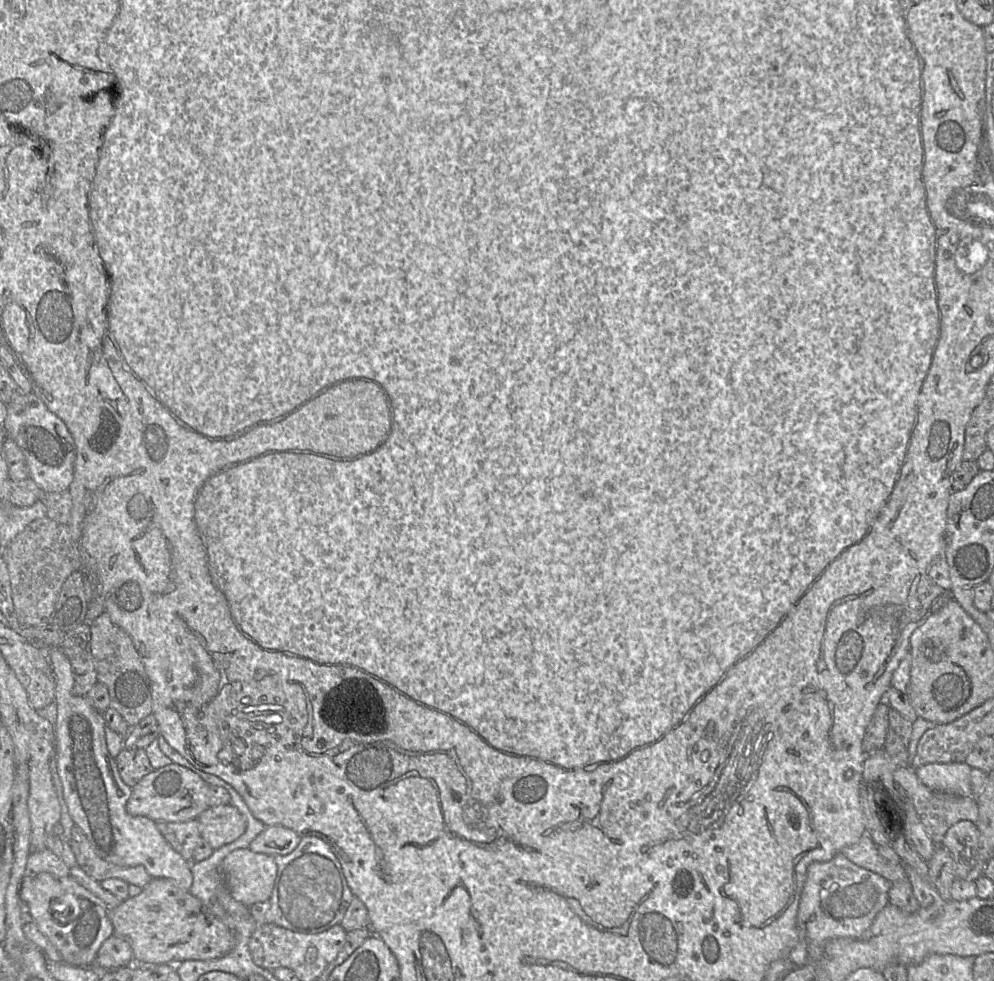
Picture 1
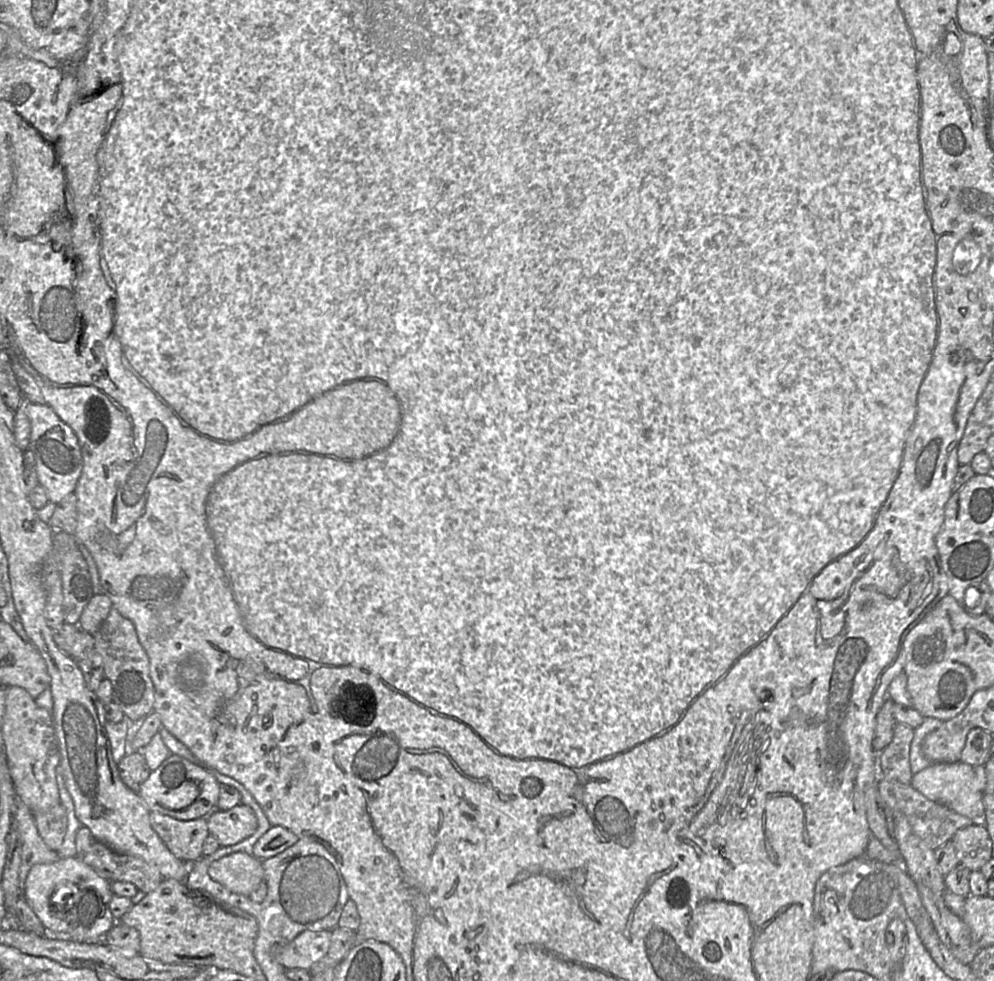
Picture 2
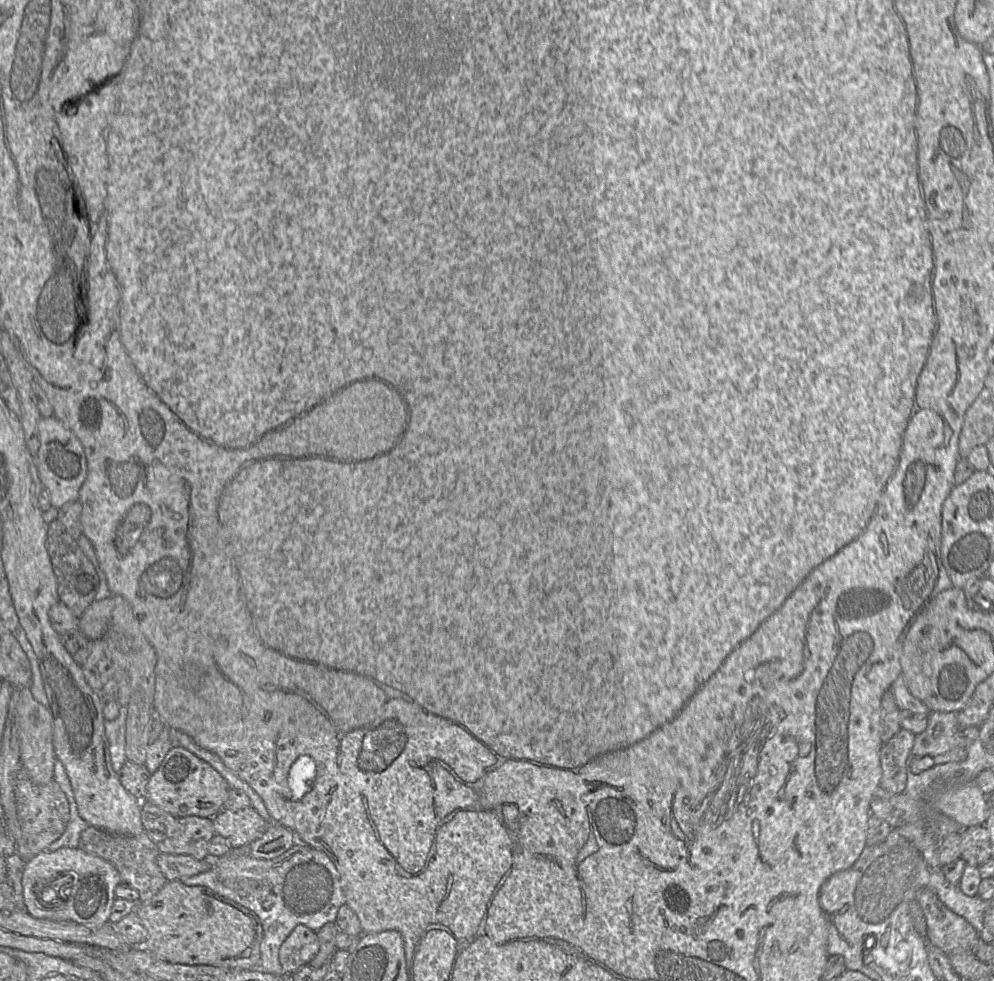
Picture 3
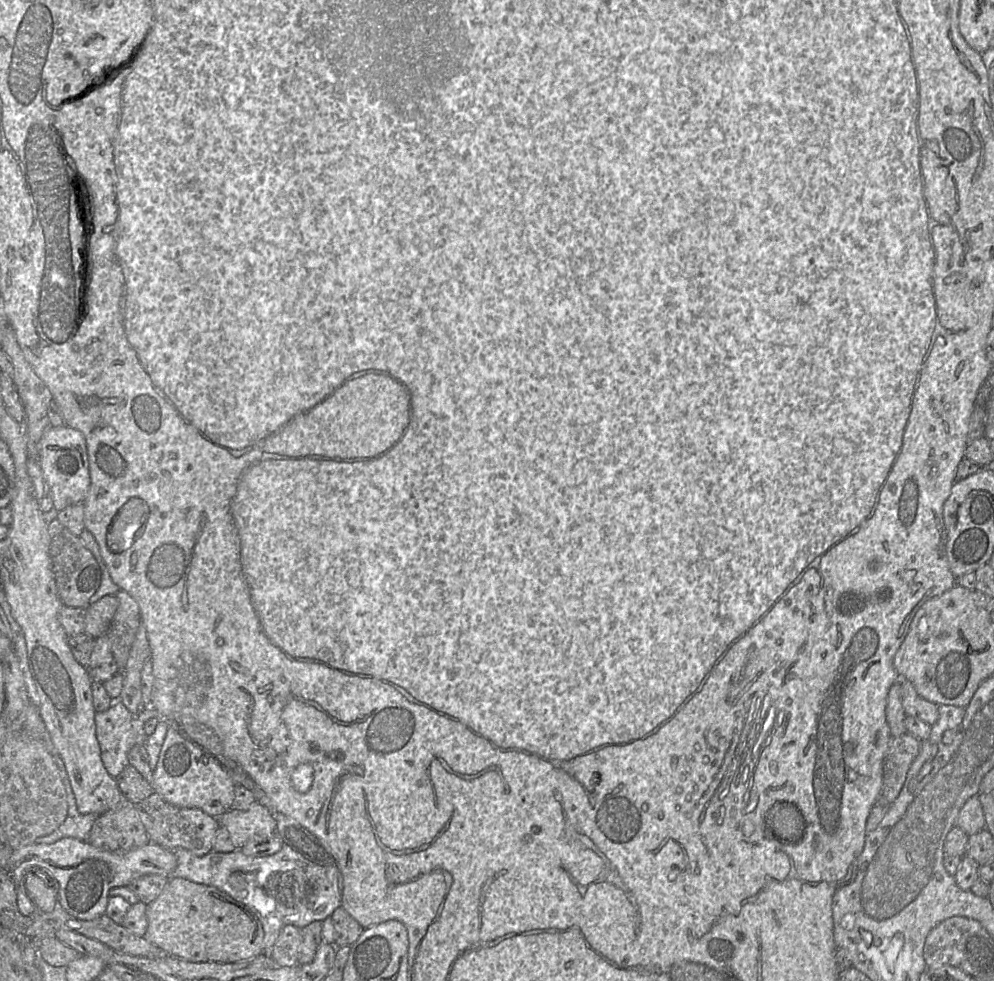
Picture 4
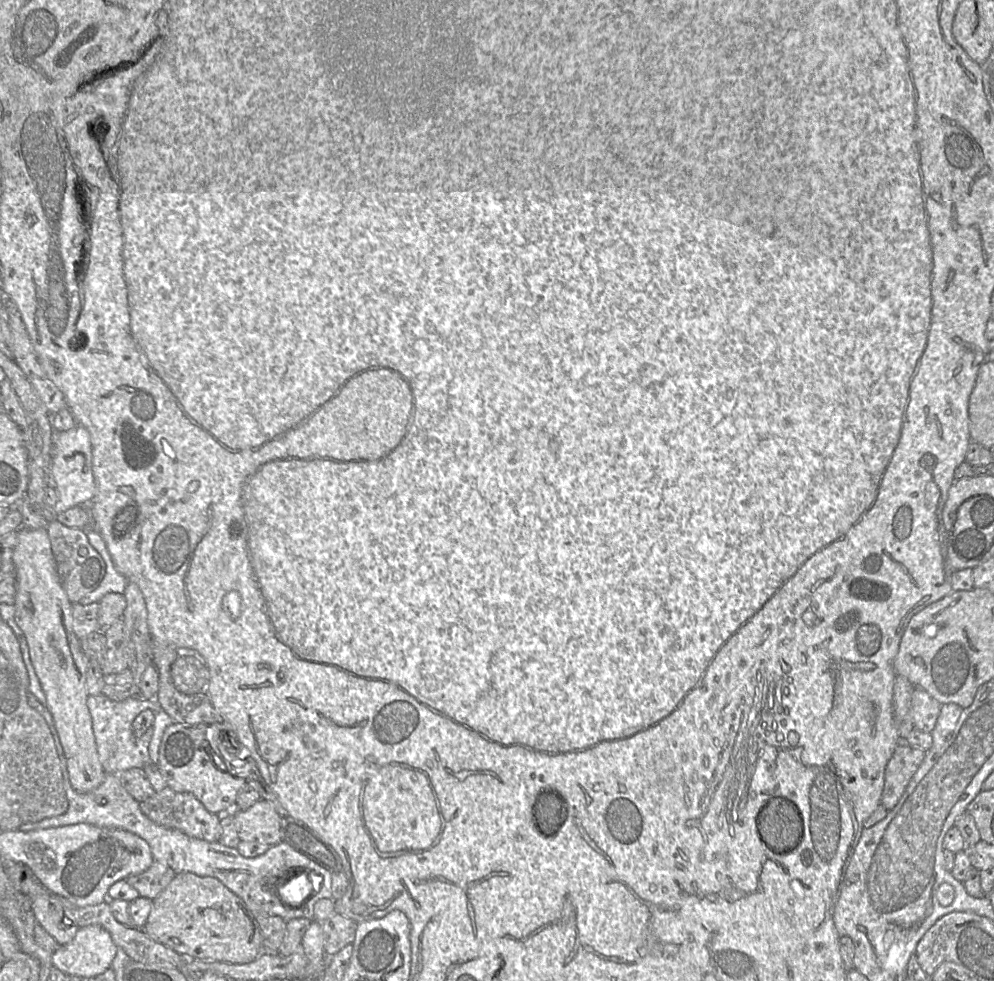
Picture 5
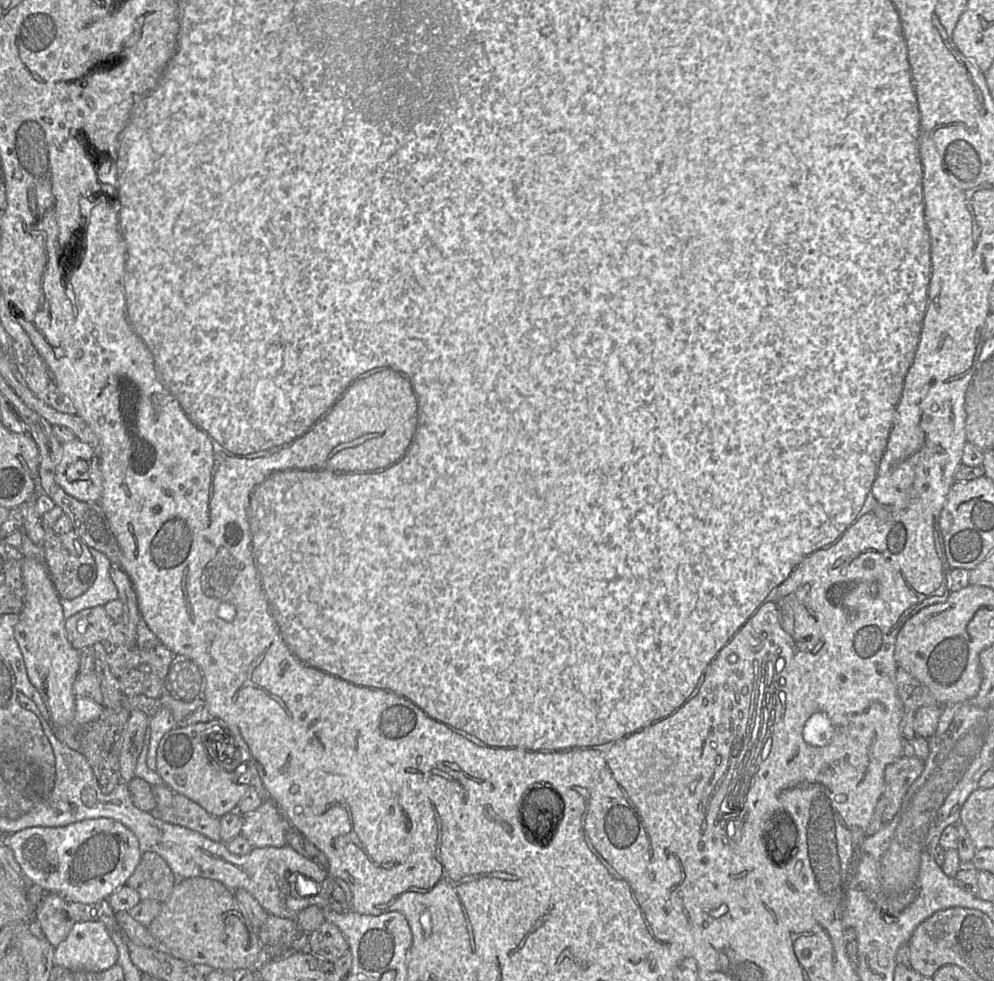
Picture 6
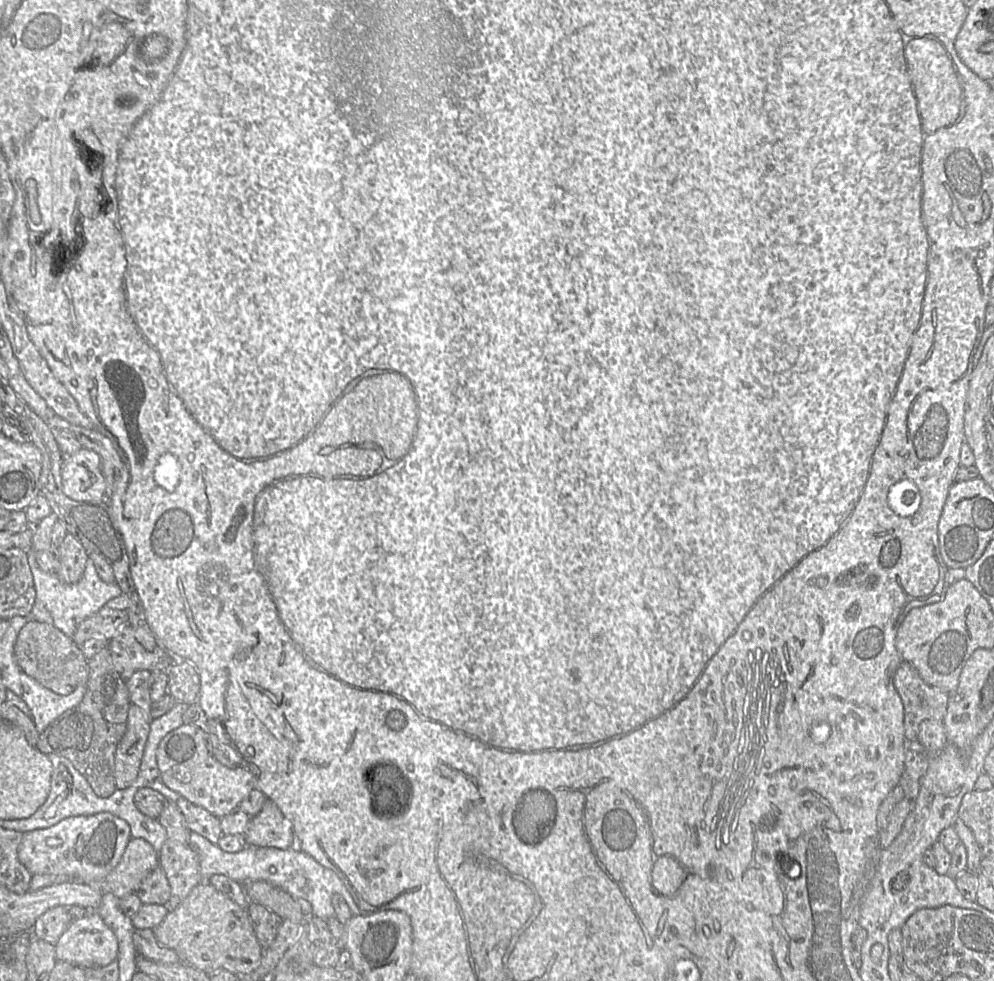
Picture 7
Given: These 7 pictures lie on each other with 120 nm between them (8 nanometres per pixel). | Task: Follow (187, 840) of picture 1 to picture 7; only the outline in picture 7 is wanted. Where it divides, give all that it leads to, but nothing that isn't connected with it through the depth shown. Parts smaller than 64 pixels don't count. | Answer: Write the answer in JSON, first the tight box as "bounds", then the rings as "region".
{"bounds":[176,797,223,844],"region":[[[183,797],[176,801],[186,827],[217,844],[219,838],[223,835],[220,827],[220,818],[214,816],[201,806],[195,805]]]}

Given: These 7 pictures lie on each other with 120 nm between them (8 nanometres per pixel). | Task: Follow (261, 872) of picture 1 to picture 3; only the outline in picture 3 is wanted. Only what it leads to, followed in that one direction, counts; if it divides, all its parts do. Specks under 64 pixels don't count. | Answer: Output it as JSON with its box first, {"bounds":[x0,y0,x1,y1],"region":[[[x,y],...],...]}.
{"bounds":[157,853,210,881],"region":[[[160,853],[157,864],[167,881],[181,880],[208,871],[210,860],[196,860],[189,855]]]}

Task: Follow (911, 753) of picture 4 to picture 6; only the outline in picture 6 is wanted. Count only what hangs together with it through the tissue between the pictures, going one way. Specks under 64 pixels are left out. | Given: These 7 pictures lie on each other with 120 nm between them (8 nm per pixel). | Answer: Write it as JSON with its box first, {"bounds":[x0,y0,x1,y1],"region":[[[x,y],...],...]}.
{"bounds":[882,756,924,825],"region":[[[902,756],[886,766],[882,795],[886,800],[883,825],[895,817],[909,787],[922,774],[924,765],[924,761],[918,758]]]}

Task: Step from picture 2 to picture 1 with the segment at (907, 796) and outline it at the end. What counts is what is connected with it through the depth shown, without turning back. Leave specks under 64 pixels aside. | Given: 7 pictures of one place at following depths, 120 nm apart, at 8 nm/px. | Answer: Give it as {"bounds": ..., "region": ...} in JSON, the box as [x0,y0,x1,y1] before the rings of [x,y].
{"bounds":[893,766,978,845],"region":[[[910,766],[897,767],[893,774],[894,781],[911,798],[914,808],[920,818],[925,832],[935,845],[940,845],[947,830],[960,821],[978,820],[978,804],[976,797],[963,797],[942,791],[934,791],[925,786],[917,777],[916,772]]]}

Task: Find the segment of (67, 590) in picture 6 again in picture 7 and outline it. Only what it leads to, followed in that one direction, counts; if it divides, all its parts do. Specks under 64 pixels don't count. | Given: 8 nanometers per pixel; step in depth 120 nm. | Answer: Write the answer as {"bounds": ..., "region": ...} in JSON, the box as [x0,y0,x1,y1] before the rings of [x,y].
{"bounds":[57,533,89,584],"region":[[[69,533],[57,549],[60,556],[58,579],[67,584],[79,582],[89,559],[88,552],[81,542]]]}

